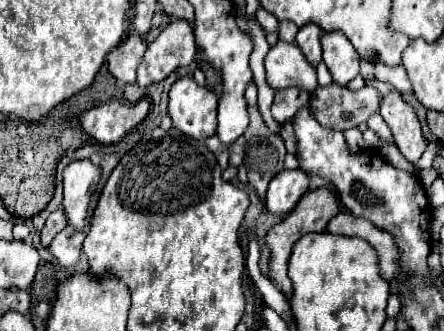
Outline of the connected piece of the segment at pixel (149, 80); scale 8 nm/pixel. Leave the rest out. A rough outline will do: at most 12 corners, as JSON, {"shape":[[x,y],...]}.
{"shape":[[176,19],[150,45],[138,85],[196,59],[192,27]]}

